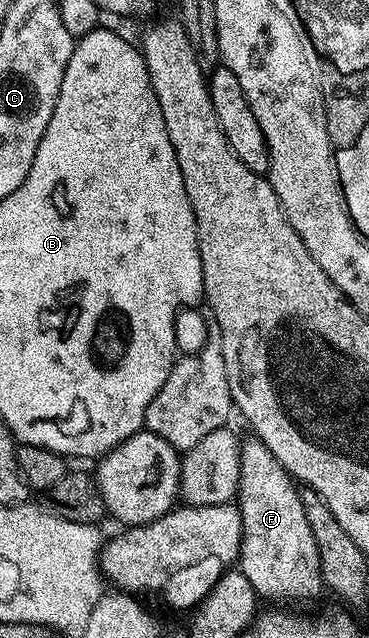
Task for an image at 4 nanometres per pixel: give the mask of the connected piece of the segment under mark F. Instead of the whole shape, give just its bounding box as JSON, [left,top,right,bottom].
[236,437,324,599]

